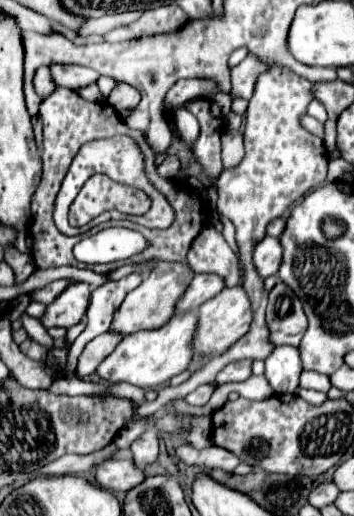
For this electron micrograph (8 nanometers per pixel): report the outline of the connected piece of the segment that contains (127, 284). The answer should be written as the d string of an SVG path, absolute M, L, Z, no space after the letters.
M133 273L127 275L119 281L109 281L107 285L99 287L93 291L91 295L91 305L87 309L87 327L85 331L75 339L71 351L69 351L69 359L67 359L67 373L75 373L75 365L77 365L77 357L81 355L83 347L87 341L91 341L93 337L105 333L109 329L109 323L113 319L113 311L123 303L125 295L129 291L133 291L135 287L139 287L139 283L143 281L141 275Z

